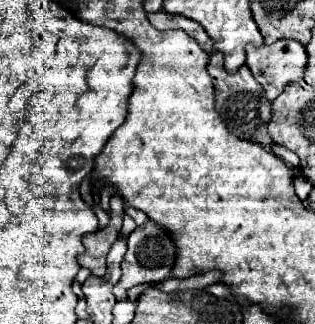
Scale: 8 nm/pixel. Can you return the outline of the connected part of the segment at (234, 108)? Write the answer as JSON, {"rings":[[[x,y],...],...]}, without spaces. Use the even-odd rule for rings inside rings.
{"rings":[[[216,48],[210,52],[210,62],[208,62],[208,72],[212,76],[212,84],[214,84],[214,104],[216,110],[220,112],[224,124],[228,126],[228,130],[232,134],[236,134],[238,138],[250,140],[250,142],[258,142],[262,146],[270,146],[272,138],[266,130],[266,124],[270,120],[270,102],[264,98],[264,92],[260,88],[260,84],[256,82],[256,78],[252,76],[248,66],[238,68],[236,72],[228,72],[224,68],[224,58],[216,52]]]}

